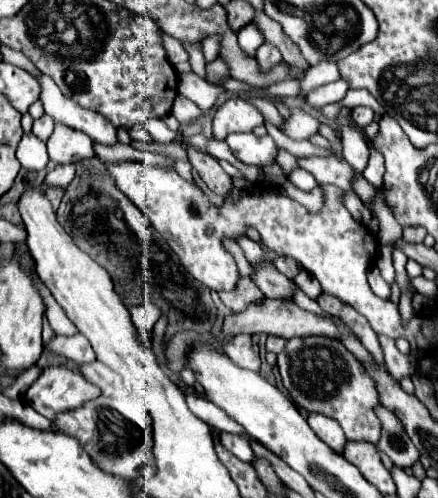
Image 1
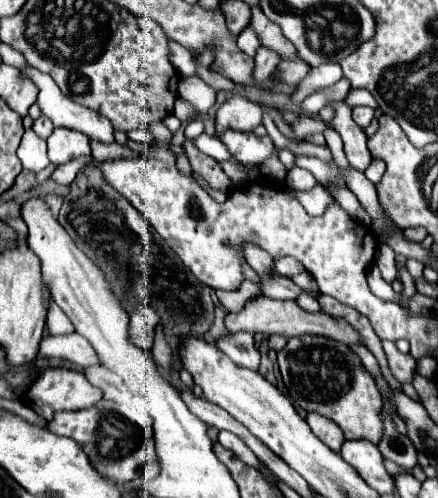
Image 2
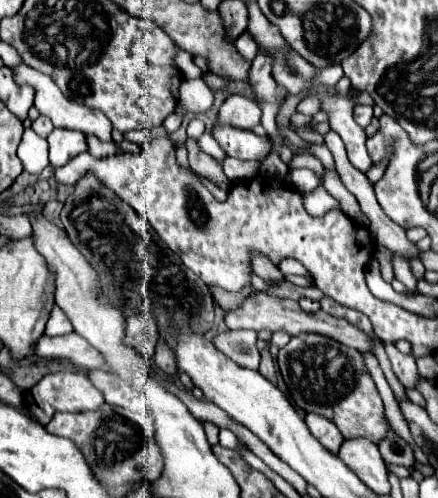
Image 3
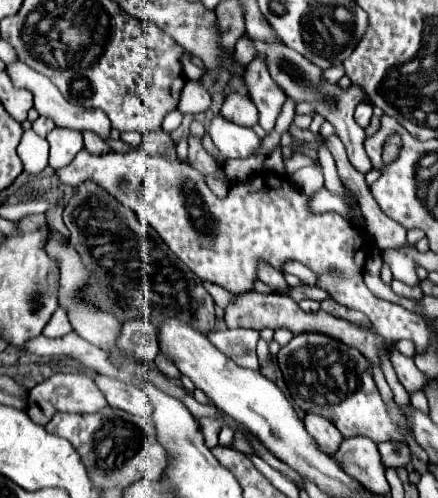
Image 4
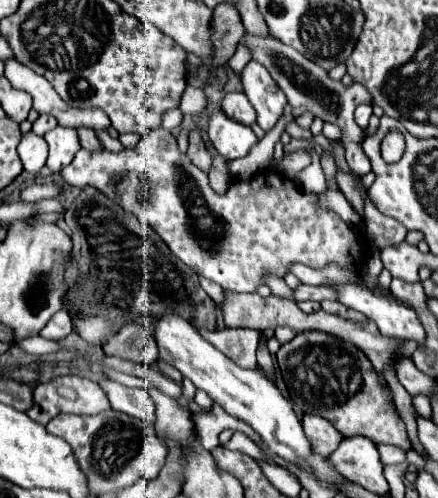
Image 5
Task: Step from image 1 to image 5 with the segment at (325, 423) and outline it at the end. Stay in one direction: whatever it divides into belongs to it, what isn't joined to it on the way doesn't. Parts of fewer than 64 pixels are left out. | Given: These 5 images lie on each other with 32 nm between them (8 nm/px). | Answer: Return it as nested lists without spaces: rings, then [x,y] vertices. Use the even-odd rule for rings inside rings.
[[[306,414],[302,418],[302,428],[304,428],[306,438],[312,444],[312,452],[318,456],[328,458],[342,442],[342,436],[332,428],[332,424],[328,424],[328,420],[324,420],[320,416]]]

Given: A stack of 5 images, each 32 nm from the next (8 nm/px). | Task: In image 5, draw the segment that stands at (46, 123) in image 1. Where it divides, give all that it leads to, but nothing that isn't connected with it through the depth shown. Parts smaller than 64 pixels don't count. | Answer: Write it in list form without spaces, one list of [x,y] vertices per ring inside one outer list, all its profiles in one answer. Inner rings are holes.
[[[42,114],[38,117],[38,120],[34,122],[34,132],[38,134],[38,136],[44,136],[44,132],[48,132],[48,130],[52,130],[52,128],[56,128],[58,126],[58,120],[54,118],[54,116],[48,116],[48,114]]]

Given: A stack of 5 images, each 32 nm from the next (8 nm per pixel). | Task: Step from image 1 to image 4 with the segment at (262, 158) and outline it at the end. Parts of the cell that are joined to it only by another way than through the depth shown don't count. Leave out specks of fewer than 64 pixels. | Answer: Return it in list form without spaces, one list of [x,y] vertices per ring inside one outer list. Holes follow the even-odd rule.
[[[216,114],[208,130],[212,142],[220,150],[222,158],[248,158],[260,146],[260,138],[252,128],[238,126]]]

